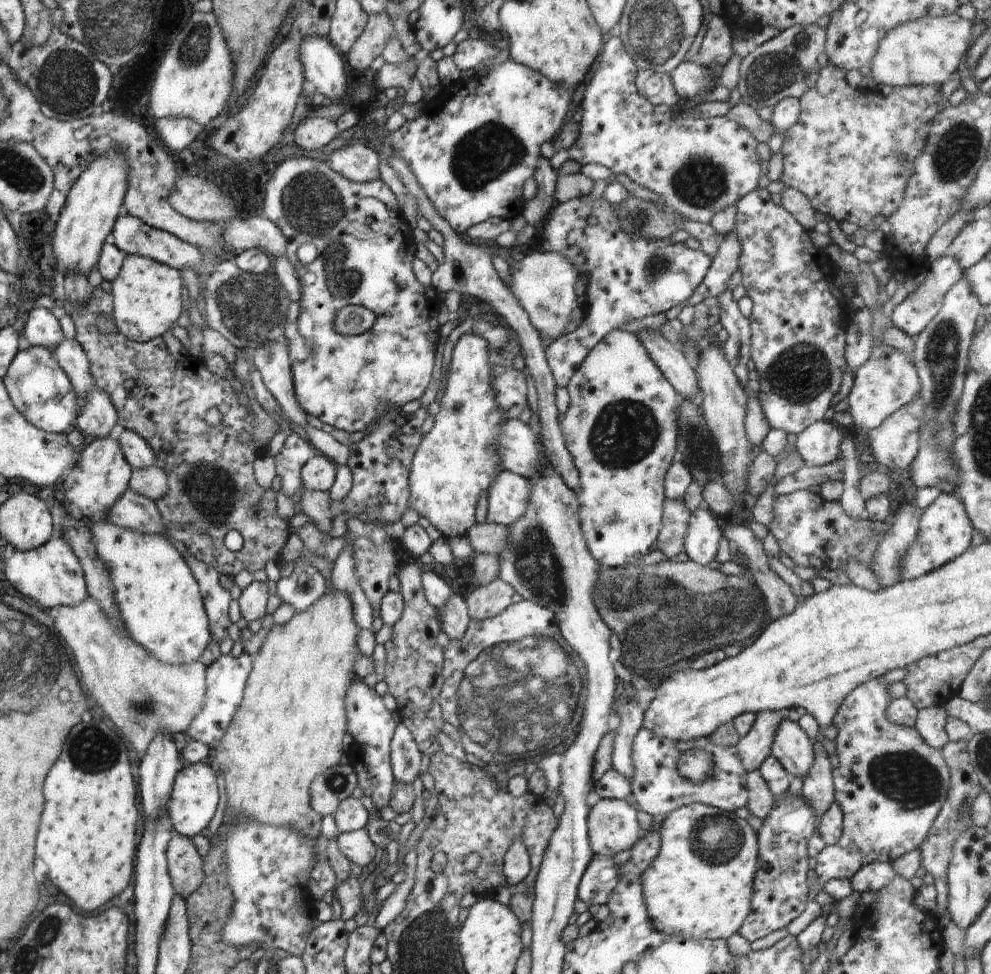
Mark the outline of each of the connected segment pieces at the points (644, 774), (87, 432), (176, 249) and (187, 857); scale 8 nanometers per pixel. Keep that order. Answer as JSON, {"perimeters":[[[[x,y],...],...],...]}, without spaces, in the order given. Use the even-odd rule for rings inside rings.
{"perimeters":[[[[642,728],[633,741],[631,795],[634,796],[640,811],[650,814],[666,816],[688,804],[704,804],[720,811],[734,812],[748,804],[747,771],[738,756],[736,746],[716,746],[708,736],[696,740],[672,740],[652,734],[650,730]],[[700,748],[712,756],[712,774],[702,782],[690,782],[678,774],[678,760],[680,752]]],[[[94,387],[88,394],[80,416],[76,418],[76,426],[82,432],[86,441],[92,439],[106,438],[110,436],[118,421],[116,408],[110,394],[106,390]]],[[[127,214],[116,220],[114,231],[110,235],[111,242],[120,248],[126,255],[139,255],[158,260],[162,264],[168,264],[172,268],[194,268],[202,264],[202,251],[197,247],[191,246],[188,242],[183,242],[168,232],[152,228],[144,223],[144,220]]],[[[173,833],[167,847],[167,865],[175,895],[185,900],[203,885],[203,858],[196,851],[190,837]]]]}

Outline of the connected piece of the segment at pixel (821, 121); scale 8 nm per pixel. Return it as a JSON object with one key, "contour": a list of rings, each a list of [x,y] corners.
{"contour":[[[829,63],[820,72],[816,86],[799,99],[798,121],[783,134],[780,152],[784,156],[784,172],[779,180],[784,186],[802,192],[815,213],[828,214],[839,224],[846,221],[870,228],[879,219],[890,217],[902,204],[912,162],[927,142],[926,124],[943,110],[943,99],[941,88],[934,84],[893,87],[888,96],[883,96],[874,89],[853,88],[846,75],[846,71]]]}

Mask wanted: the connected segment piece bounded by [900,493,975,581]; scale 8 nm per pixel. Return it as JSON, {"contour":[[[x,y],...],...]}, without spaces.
{"contour":[[[940,493],[930,506],[922,510],[918,536],[900,558],[900,581],[924,576],[964,554],[970,548],[974,530],[962,500],[954,493]]]}

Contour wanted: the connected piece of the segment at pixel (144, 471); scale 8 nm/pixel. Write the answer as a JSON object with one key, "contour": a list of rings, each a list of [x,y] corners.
{"contour":[[[154,465],[133,470],[129,488],[156,502],[162,496],[166,496],[166,490],[170,490],[170,484],[168,484],[164,470]]]}

